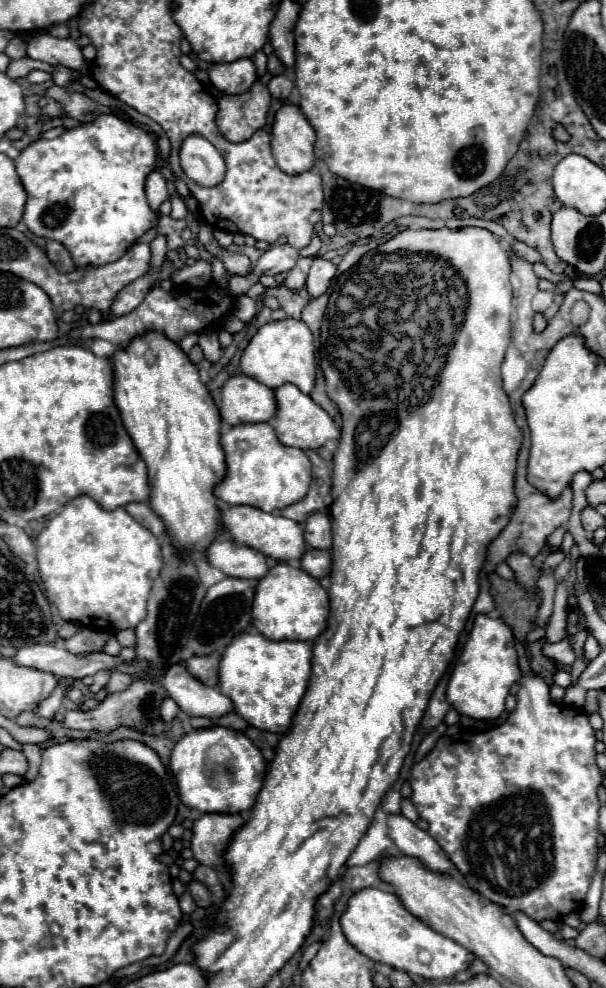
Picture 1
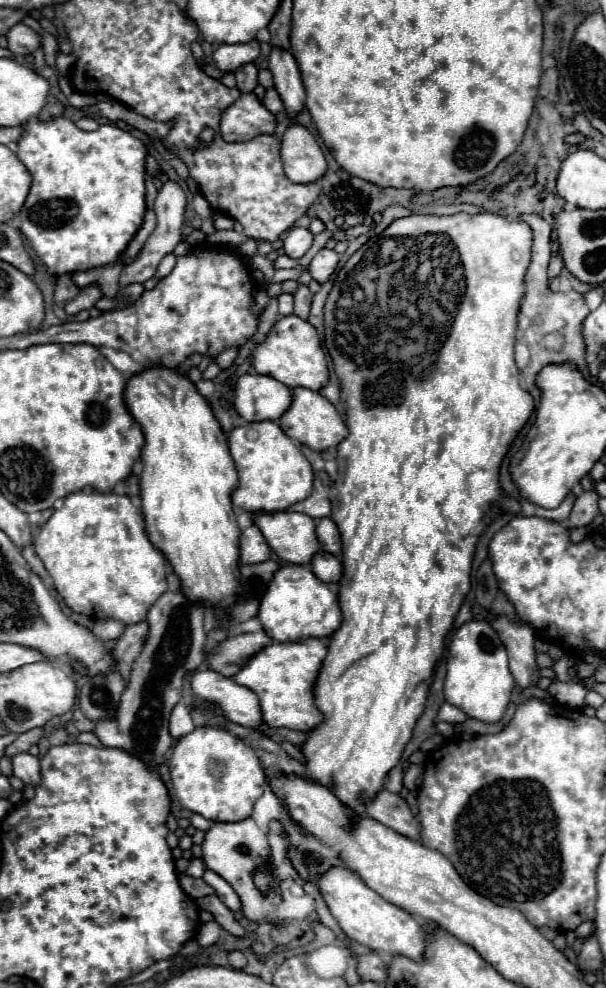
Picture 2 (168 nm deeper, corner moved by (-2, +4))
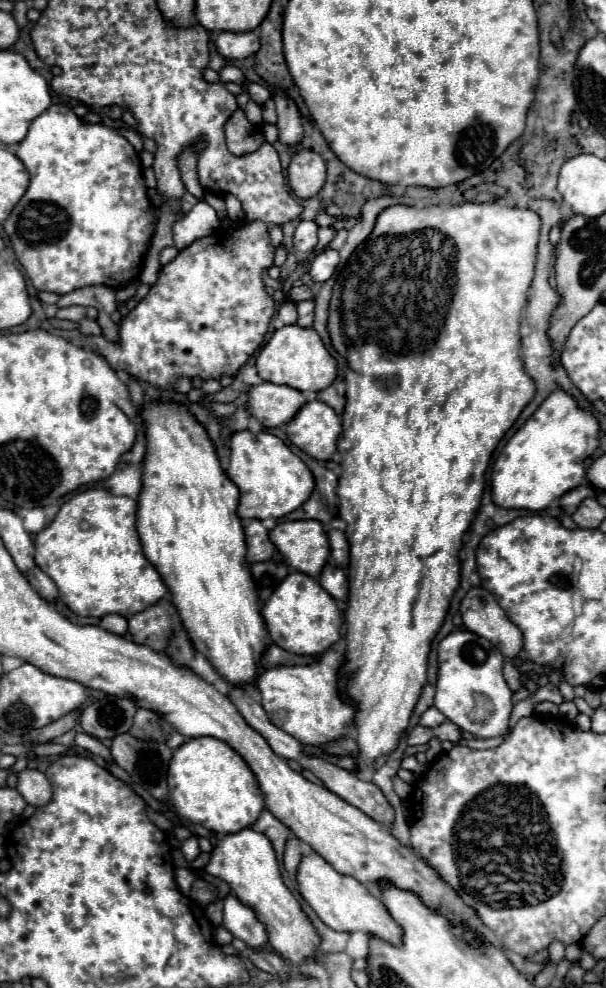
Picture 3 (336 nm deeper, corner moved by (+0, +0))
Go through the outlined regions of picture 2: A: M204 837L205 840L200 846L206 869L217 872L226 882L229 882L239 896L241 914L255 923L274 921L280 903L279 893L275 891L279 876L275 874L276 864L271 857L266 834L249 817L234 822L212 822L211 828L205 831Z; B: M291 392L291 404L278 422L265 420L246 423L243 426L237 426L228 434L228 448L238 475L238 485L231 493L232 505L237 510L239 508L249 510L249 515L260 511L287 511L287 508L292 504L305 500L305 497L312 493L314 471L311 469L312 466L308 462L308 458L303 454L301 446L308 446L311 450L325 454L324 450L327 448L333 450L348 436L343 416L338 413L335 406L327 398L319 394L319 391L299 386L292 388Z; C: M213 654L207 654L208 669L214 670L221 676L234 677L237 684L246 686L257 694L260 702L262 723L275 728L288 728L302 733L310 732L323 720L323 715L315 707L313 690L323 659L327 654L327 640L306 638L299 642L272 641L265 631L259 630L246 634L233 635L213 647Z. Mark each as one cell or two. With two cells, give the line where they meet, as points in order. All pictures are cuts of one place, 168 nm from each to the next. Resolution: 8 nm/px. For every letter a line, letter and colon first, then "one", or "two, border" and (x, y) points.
A: two, border (270, 857), (251, 873), (251, 879), (262, 894), (274, 891)
B: two, border (277, 422), (280, 429), (286, 435), (301, 445)
C: two, border (271, 640), (259, 649), (234, 674), (234, 677)

